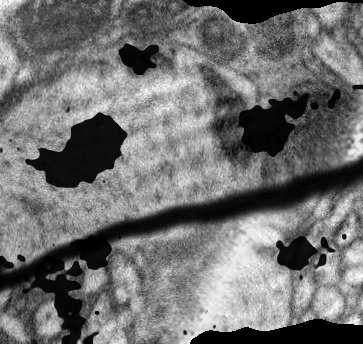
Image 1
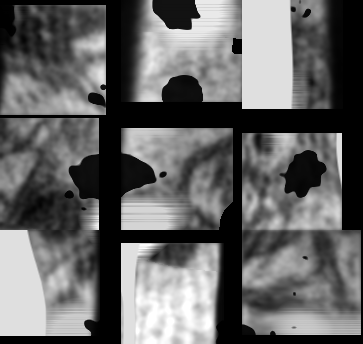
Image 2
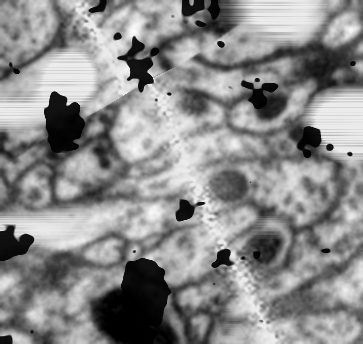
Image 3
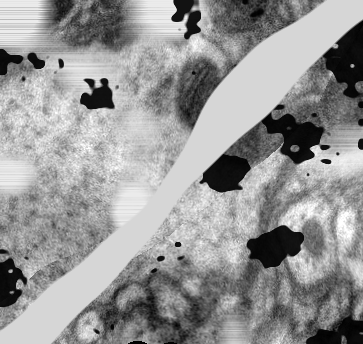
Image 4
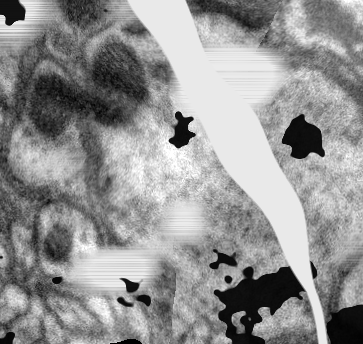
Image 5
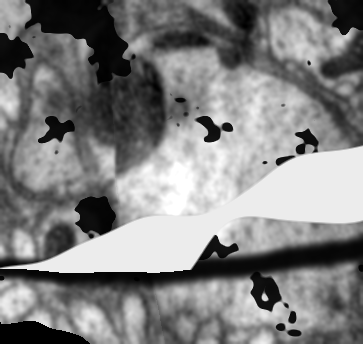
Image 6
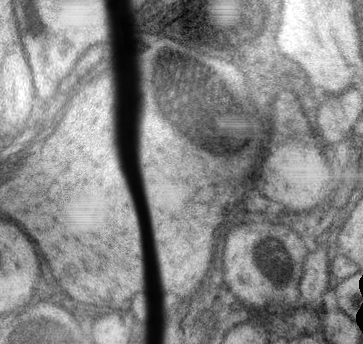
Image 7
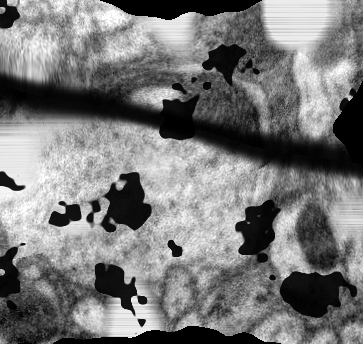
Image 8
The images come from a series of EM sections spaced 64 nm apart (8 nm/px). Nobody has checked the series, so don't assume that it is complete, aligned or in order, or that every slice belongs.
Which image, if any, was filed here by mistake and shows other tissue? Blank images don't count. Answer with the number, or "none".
3

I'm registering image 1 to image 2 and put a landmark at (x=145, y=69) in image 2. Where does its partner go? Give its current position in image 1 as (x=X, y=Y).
(x=58, y=203)

